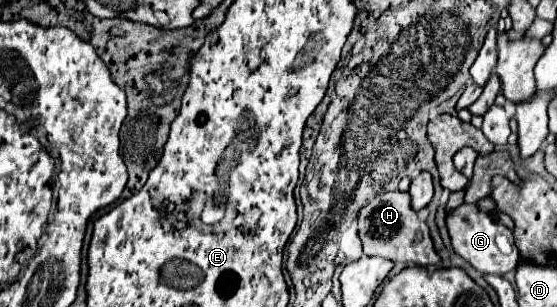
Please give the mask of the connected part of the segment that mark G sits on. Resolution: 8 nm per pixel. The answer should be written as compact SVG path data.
M460 205L454 213L450 213L446 225L452 239L452 249L482 275L506 275L518 267L520 255L514 245L512 231L506 225L492 221L488 213L480 213L476 205Z

